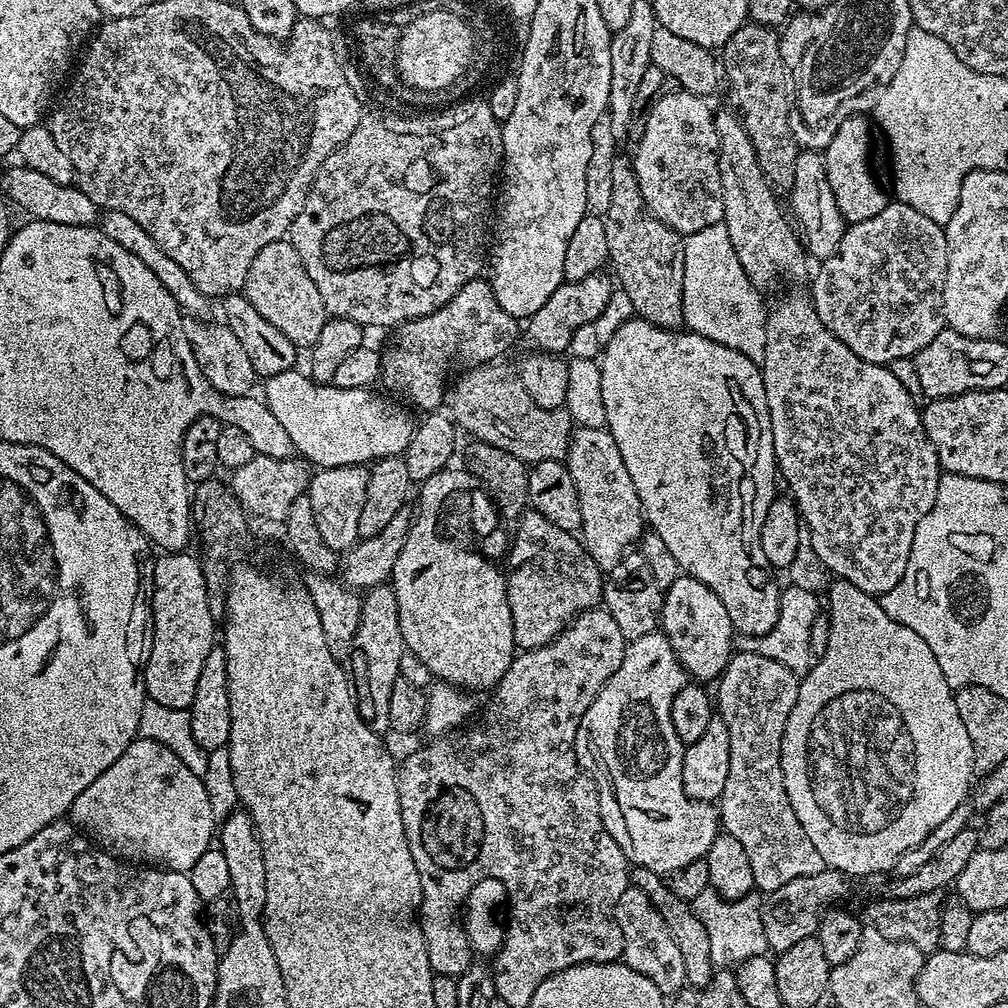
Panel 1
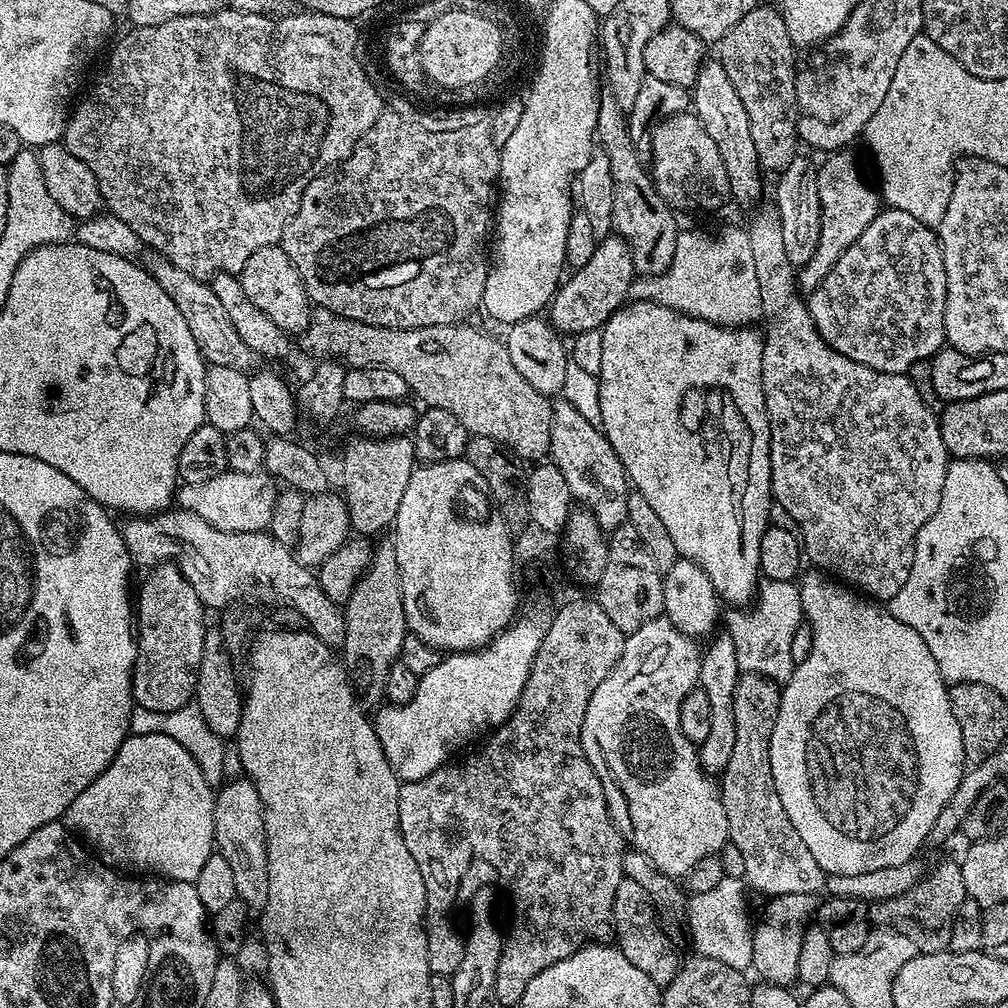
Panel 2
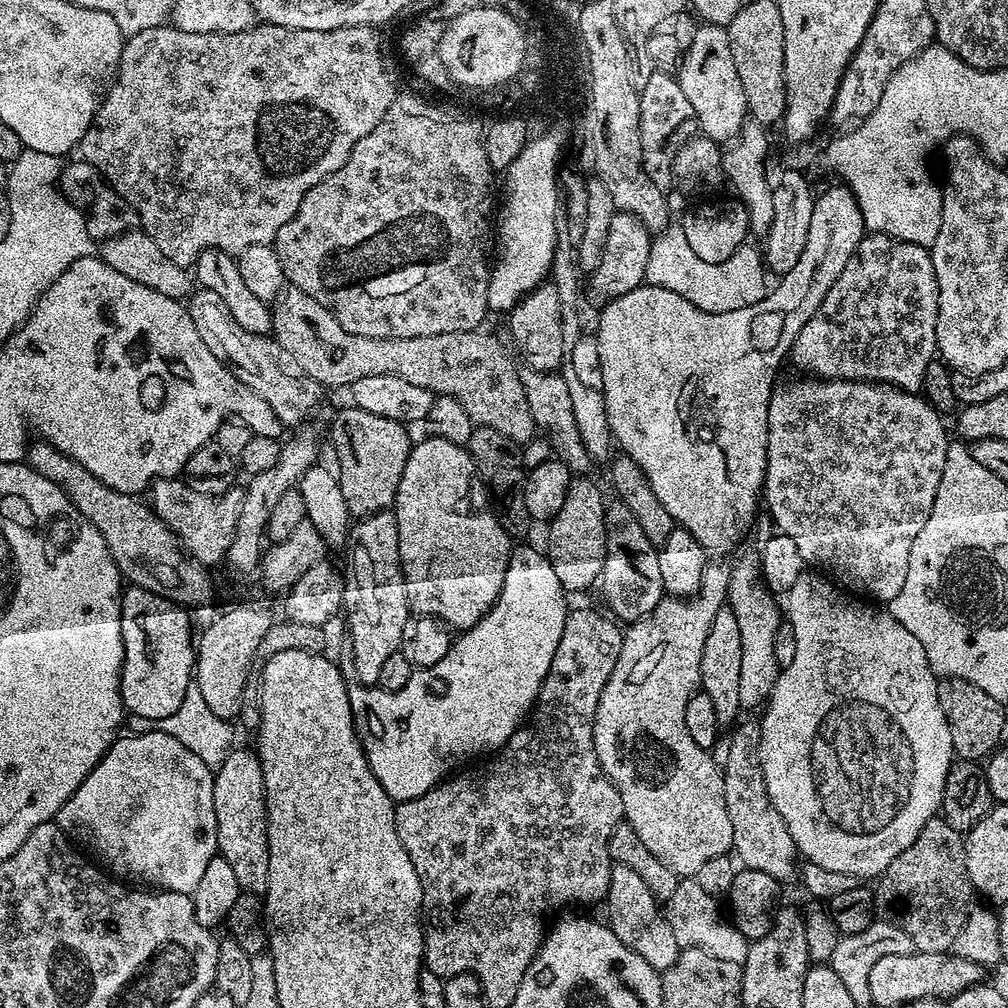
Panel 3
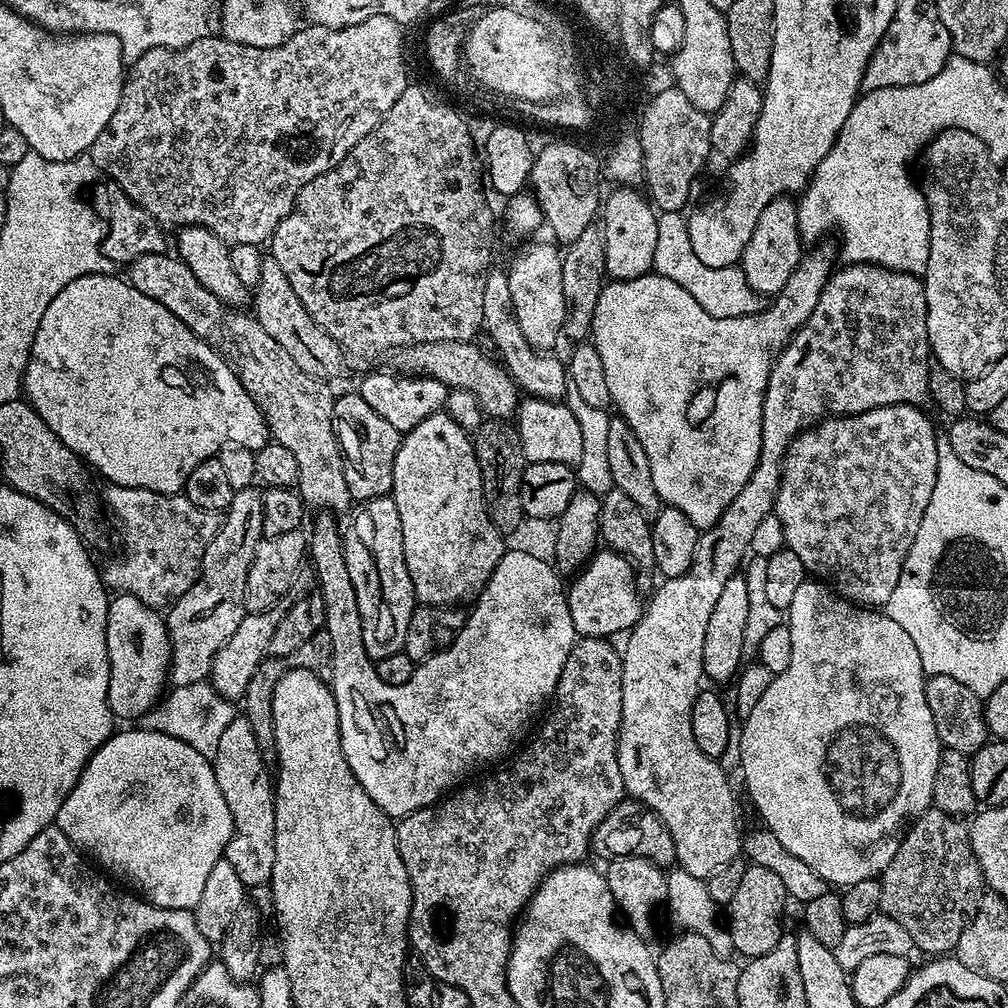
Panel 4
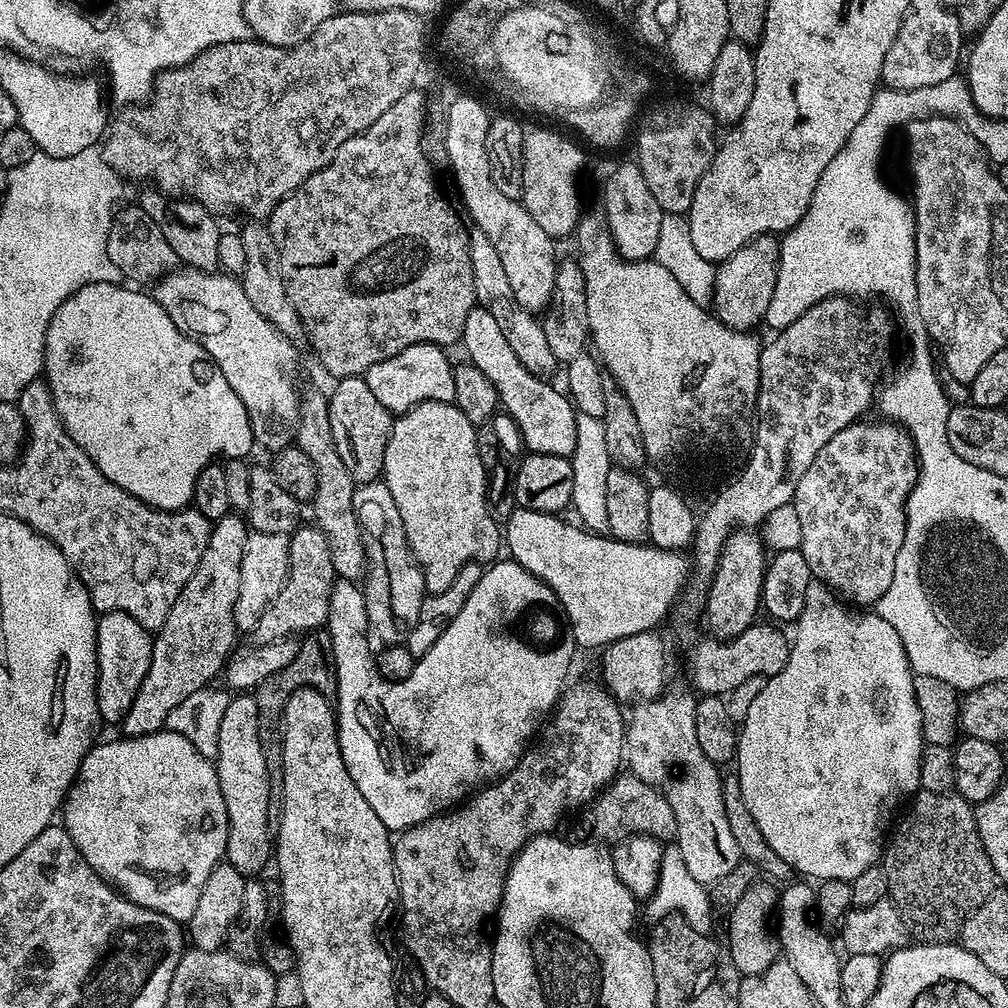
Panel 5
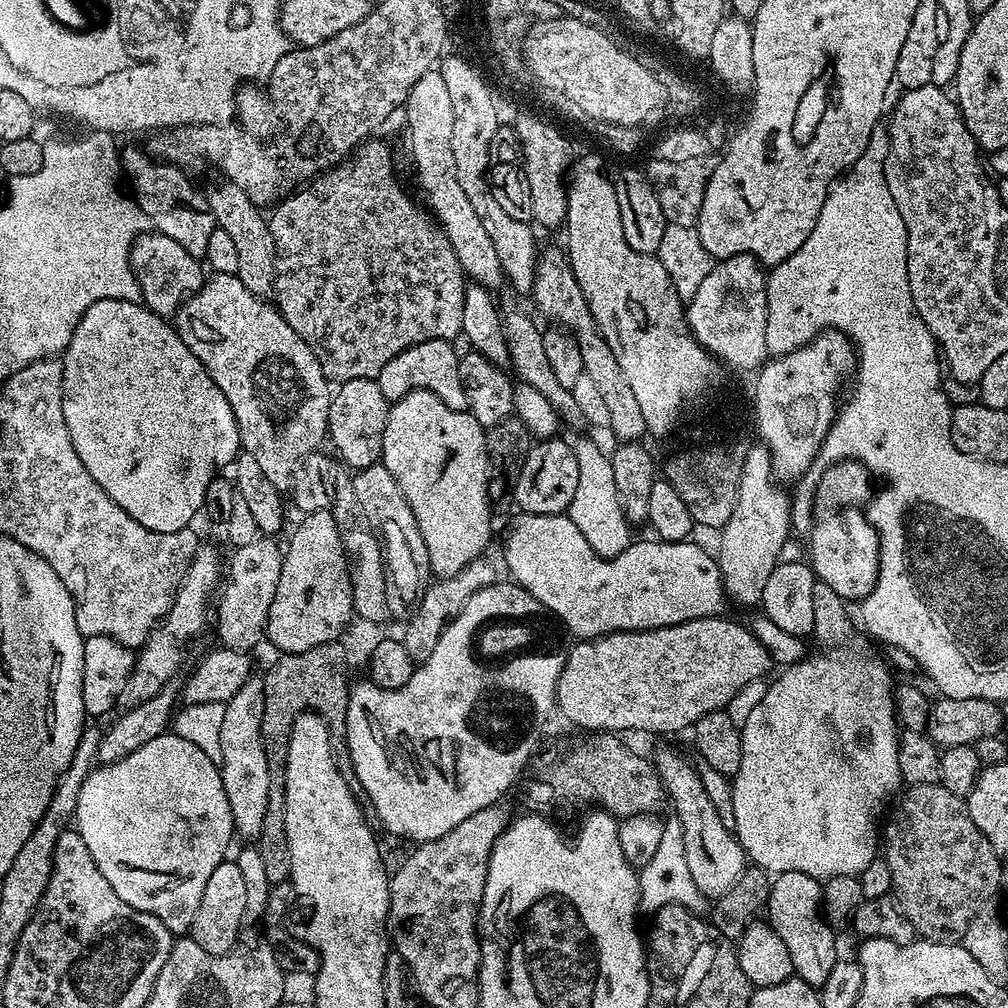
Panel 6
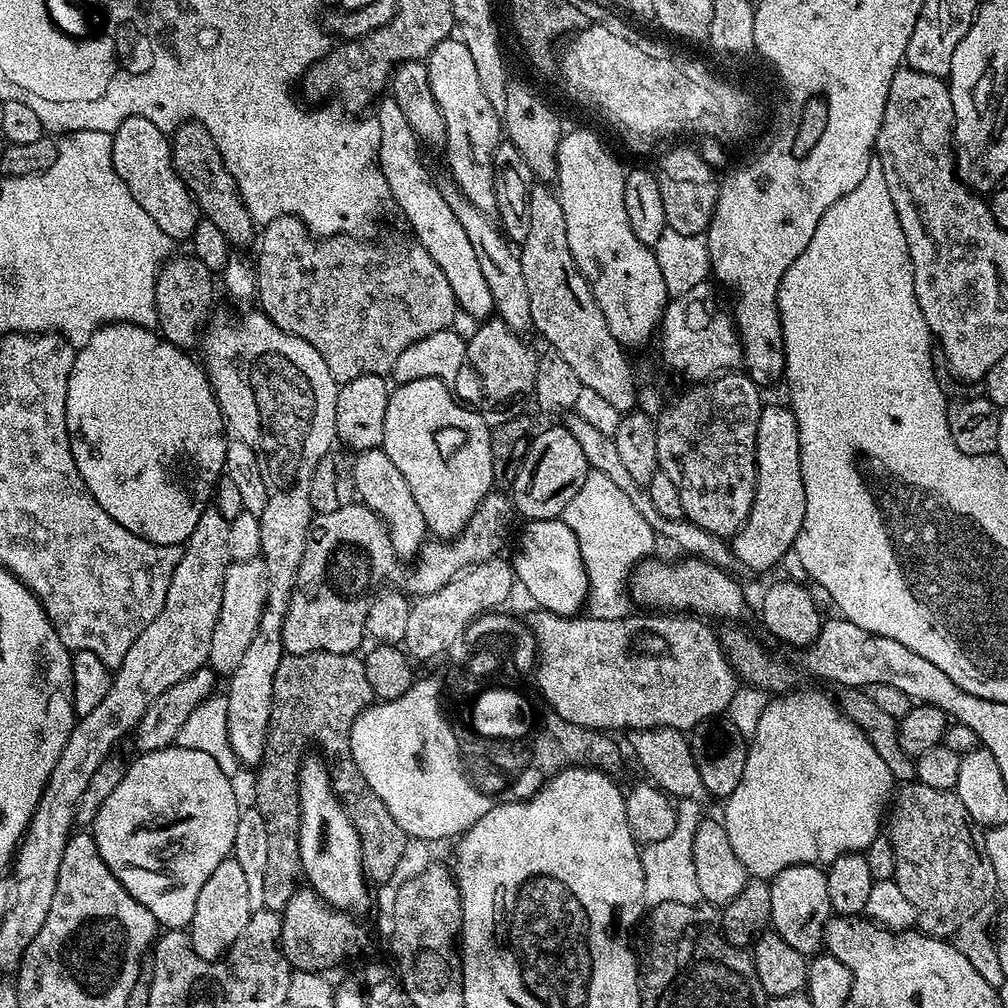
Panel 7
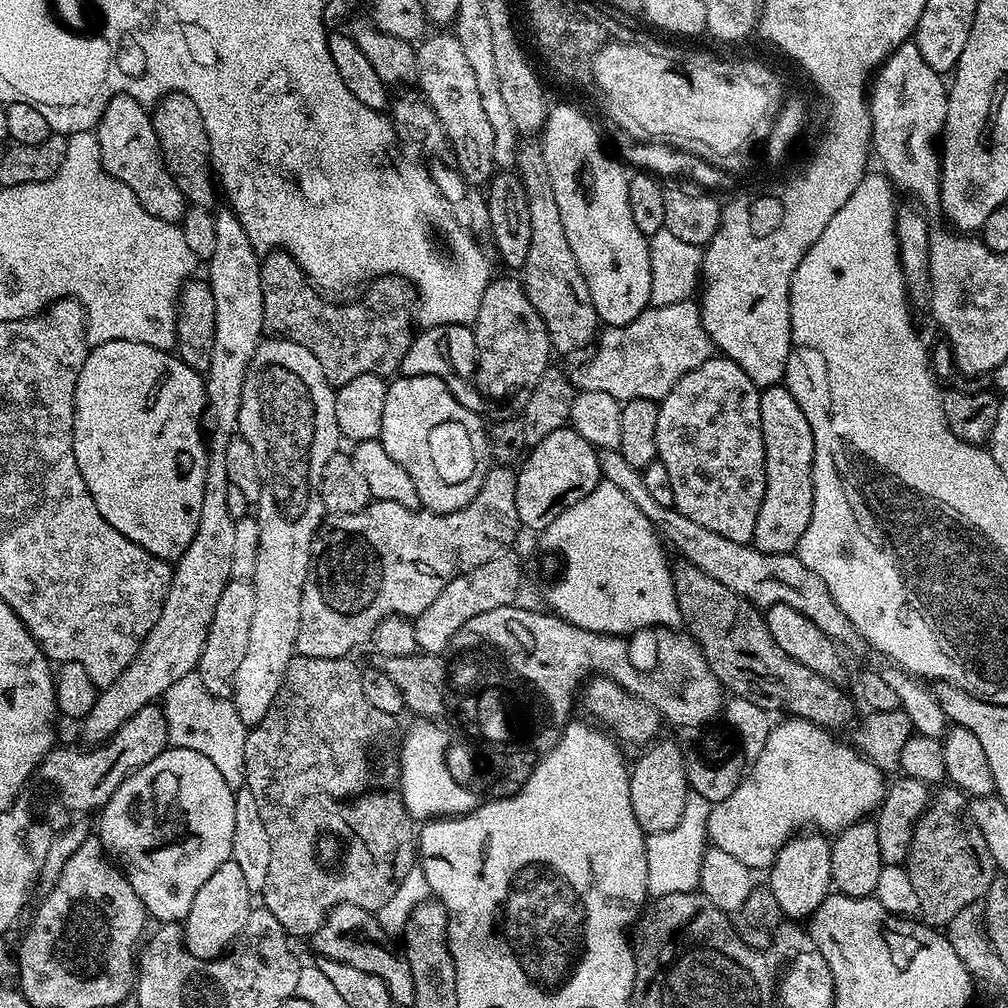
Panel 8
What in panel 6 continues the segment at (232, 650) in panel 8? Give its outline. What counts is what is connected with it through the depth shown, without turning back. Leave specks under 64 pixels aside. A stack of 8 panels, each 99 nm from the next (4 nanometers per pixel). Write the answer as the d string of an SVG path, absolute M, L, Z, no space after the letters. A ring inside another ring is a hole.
M261 538L254 542L248 543L246 546L235 549L231 554L232 561L226 564L226 579L223 581L224 593L220 596L220 605L215 605L214 620L216 616L216 632L220 635L219 643L225 648L233 648L239 652L251 653L252 648L256 648L266 636L268 626L268 615L270 614L270 606L274 602L274 594L278 590L278 578L282 574L282 562L284 561L284 553L281 545L276 545L277 541L272 538Z

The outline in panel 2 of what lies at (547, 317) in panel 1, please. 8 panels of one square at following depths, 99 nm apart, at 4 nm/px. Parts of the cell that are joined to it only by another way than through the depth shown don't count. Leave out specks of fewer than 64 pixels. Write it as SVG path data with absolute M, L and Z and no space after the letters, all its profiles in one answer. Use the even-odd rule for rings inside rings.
M609 234L596 244L594 254L590 254L590 262L575 269L571 275L557 288L550 305L550 323L561 334L603 329L605 322L624 307L629 299L630 286L638 273L626 242L620 236Z

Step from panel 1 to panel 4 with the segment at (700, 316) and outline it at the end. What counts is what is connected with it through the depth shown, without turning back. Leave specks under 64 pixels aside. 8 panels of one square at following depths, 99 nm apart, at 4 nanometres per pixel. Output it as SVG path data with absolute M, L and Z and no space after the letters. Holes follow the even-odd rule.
M683 211L660 212L658 222L658 246L655 247L655 258L652 263L655 275L670 278L670 282L678 282L702 310L714 314L718 318L734 318L735 316L751 316L753 312L765 307L765 297L748 285L744 272L739 266L731 268L715 268L701 262L698 254L690 246L688 222Z

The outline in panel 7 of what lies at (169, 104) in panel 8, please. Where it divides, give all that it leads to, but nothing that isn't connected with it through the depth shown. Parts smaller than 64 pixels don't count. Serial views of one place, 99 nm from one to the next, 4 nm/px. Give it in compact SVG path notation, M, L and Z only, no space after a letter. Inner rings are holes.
M186 120L171 133L170 143L174 170L194 197L203 219L212 222L222 231L233 247L246 246L251 240L253 243L256 225L241 200L241 192L232 177L232 169L222 162L222 154L218 154L218 146L214 146L214 138L210 138L210 130L206 130L206 126L196 120Z

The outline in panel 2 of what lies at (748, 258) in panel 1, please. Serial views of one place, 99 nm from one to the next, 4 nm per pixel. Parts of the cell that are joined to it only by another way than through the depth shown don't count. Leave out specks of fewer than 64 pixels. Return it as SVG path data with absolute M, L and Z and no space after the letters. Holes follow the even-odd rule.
M705 59L698 70L696 85L690 90L691 107L702 122L706 134L714 138L718 146L718 154L722 154L722 166L726 166L726 174L732 191L731 199L740 204L752 204L760 196L764 184L760 181L762 169L758 150L754 150L754 141L750 134L750 118L746 118L746 110L742 106L742 98L738 98L738 90L734 90L730 78L726 78L726 70L719 59Z

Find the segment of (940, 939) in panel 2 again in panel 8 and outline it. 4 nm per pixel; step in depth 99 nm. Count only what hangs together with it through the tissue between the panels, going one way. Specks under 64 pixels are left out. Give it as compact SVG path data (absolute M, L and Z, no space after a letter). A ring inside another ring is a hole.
M955 786L947 787L941 787L941 792L929 799L927 808L916 821L906 861L910 883L918 893L923 923L937 930L950 923L958 910L983 901L993 878L998 875L990 846L986 846L982 830L978 830L976 819L968 813L969 797Z

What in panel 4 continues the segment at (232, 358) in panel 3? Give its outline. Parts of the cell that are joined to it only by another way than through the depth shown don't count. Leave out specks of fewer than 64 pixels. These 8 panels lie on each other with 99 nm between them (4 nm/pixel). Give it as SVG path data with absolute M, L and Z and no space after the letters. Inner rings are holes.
M244 314L229 315L226 320L228 336L232 339L232 344L236 347L237 352L236 360L234 359L236 375L244 387L245 393L252 395L257 406L264 412L264 416L268 420L271 439L275 443L286 446L286 450L290 450L290 454L294 454L294 459L298 461L300 499L312 510L331 510L336 513L344 512L348 507L351 509L354 501L346 486L344 455L341 454L340 443L336 440L336 427L332 425L334 391L332 392L331 386L328 385L331 383L327 379L306 374L306 370L302 370L298 366L298 362L294 362L294 358L290 358L290 354L286 354L286 350L278 342L274 342L269 334L266 334L255 315L240 315Z

